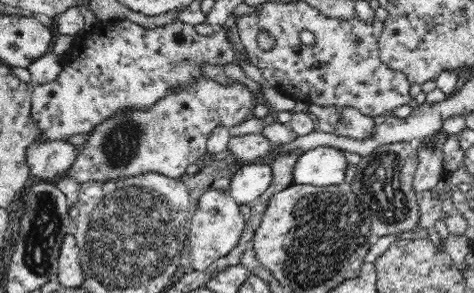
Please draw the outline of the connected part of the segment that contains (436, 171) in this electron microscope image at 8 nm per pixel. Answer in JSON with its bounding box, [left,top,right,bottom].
[412,149,445,201]

